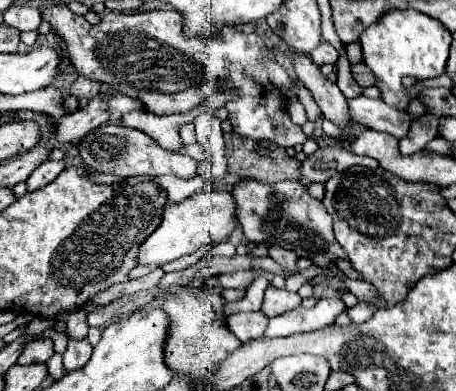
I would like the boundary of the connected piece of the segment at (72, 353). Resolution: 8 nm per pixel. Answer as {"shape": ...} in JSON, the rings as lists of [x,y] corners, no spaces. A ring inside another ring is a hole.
{"shape":[[[68,338],[66,352],[62,354],[64,372],[72,372],[72,370],[78,370],[78,368],[84,368],[84,364],[90,360],[90,356],[92,356],[92,346],[90,346],[90,342],[86,338],[84,340]]]}

